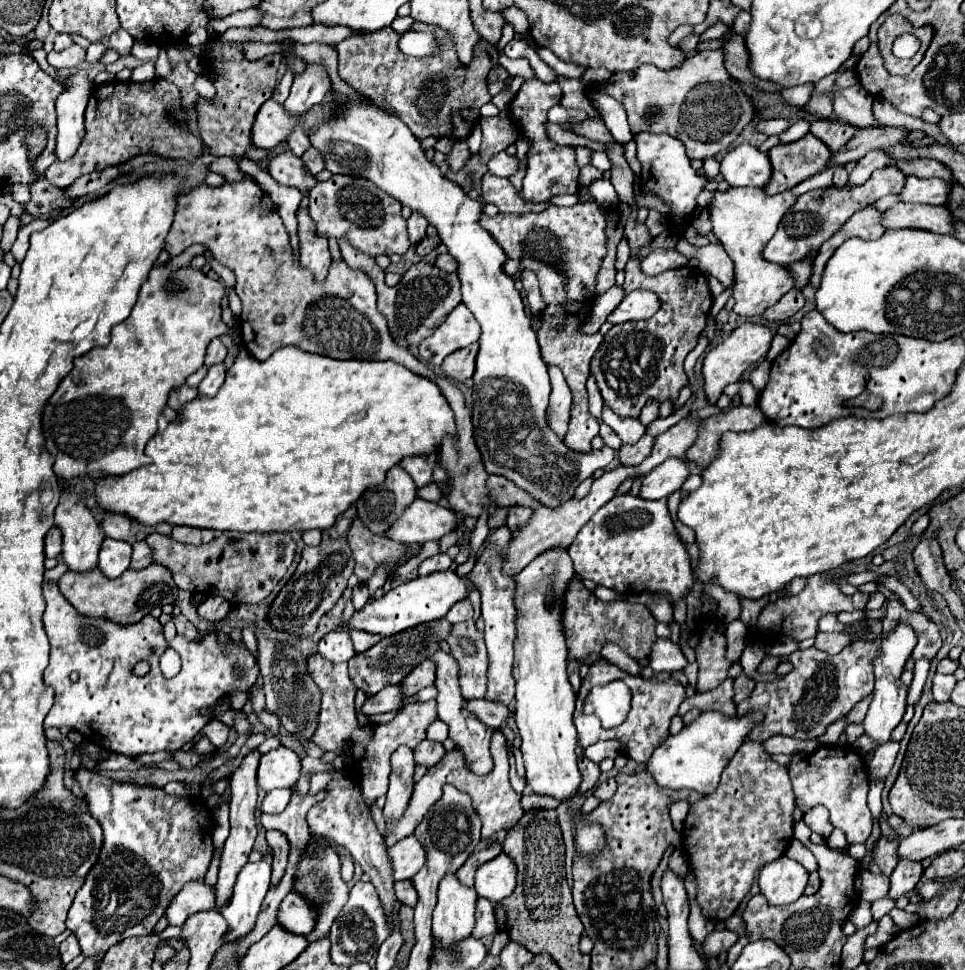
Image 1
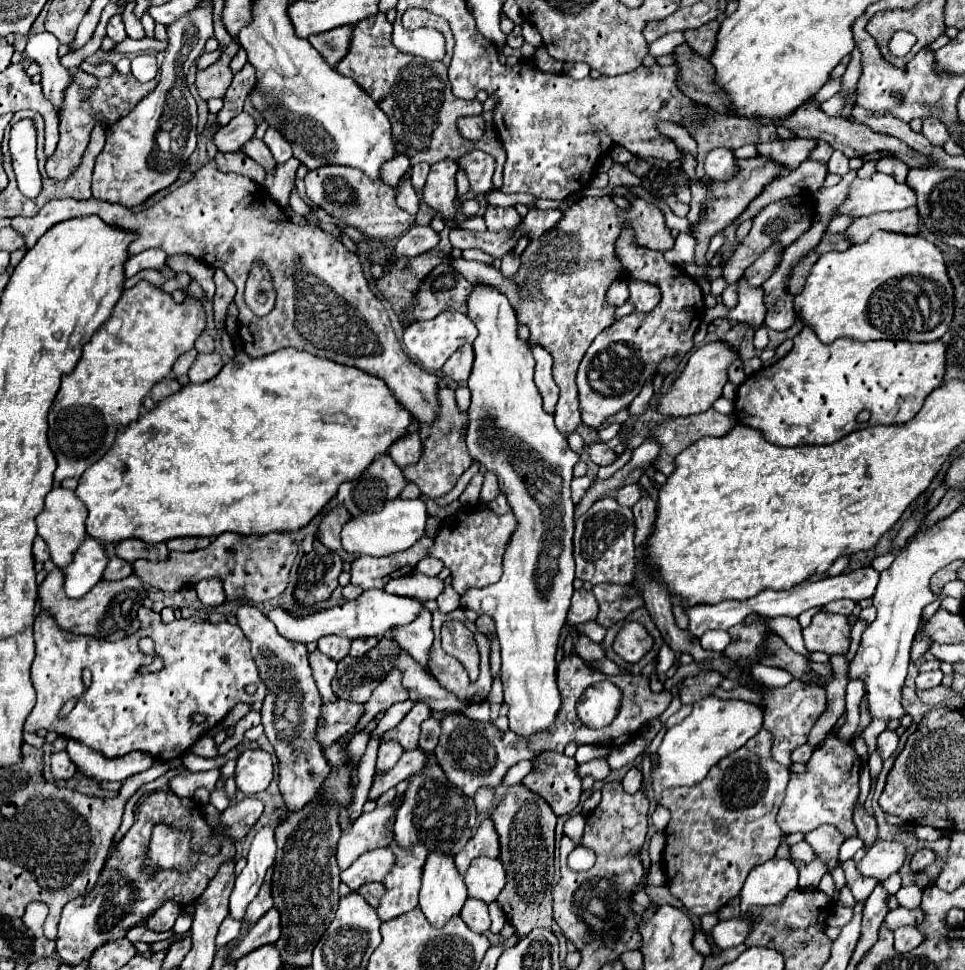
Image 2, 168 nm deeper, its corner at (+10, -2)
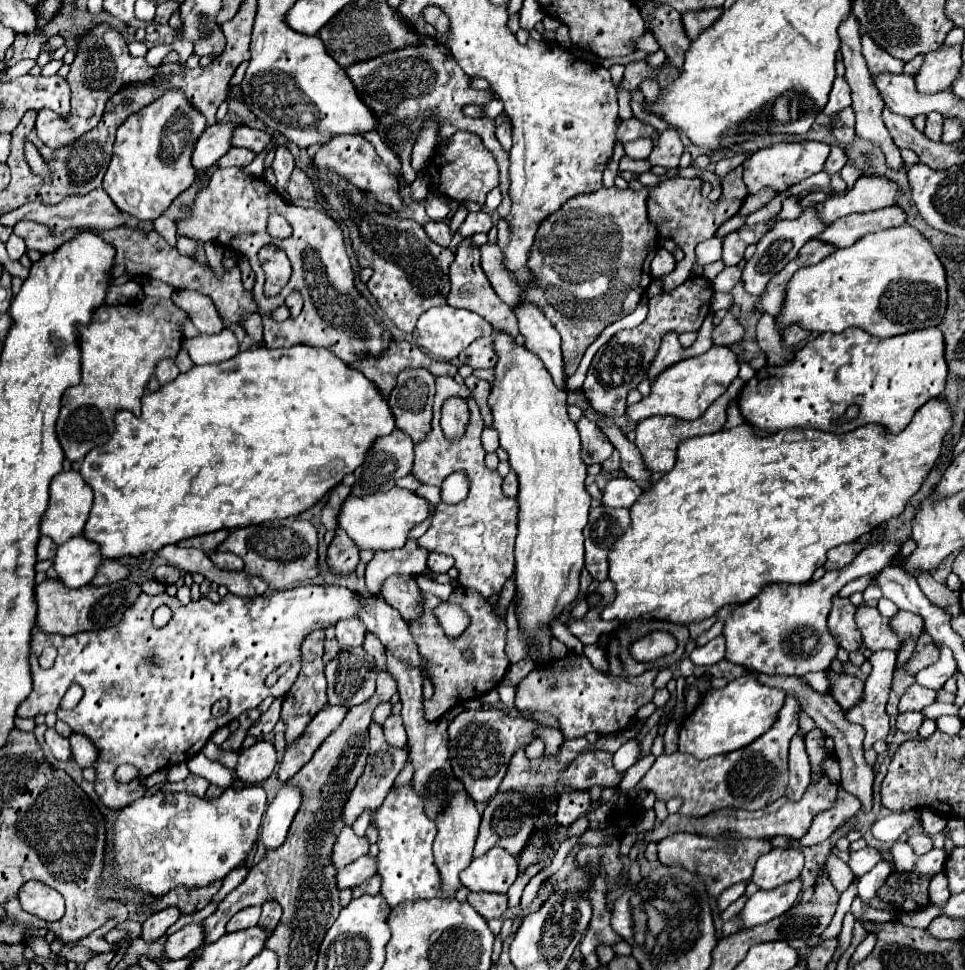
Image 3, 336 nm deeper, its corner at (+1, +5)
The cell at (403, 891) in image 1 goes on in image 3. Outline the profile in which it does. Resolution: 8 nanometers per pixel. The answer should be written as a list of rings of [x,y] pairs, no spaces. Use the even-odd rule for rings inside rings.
[[[372,876],[370,880],[364,880],[360,886],[352,890],[352,898],[358,898],[362,894],[378,894],[380,892],[380,876]]]

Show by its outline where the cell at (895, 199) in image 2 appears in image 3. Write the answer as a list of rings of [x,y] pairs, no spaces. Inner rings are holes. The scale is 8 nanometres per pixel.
[[[860,178],[850,192],[826,198],[818,216],[824,224],[832,224],[834,220],[854,212],[870,212],[874,208],[892,206],[896,196],[898,186],[886,178]]]

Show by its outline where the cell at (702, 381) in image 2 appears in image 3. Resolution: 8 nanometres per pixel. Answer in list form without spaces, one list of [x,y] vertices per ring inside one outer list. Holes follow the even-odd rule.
[[[712,346],[700,356],[680,360],[678,364],[660,372],[656,380],[652,380],[652,392],[646,398],[626,408],[626,420],[630,424],[638,424],[640,420],[650,416],[674,416],[680,420],[694,420],[702,416],[704,410],[728,390],[730,382],[738,376],[738,368],[740,364],[736,360],[736,354],[726,346]]]

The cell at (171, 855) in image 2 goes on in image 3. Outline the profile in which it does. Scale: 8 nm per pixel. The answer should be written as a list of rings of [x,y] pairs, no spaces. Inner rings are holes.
[[[262,786],[226,788],[218,798],[194,796],[188,792],[154,792],[142,796],[122,808],[114,820],[114,882],[118,888],[130,888],[142,896],[160,898],[172,888],[202,888],[216,880],[224,880],[238,868],[258,840],[262,814],[266,812],[266,792]]]

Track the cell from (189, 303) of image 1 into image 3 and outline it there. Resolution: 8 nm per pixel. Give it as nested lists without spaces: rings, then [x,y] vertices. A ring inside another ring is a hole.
[[[146,298],[142,308],[136,306],[102,305],[93,316],[108,316],[106,320],[94,320],[88,326],[78,324],[78,344],[80,344],[80,362],[82,362],[82,380],[78,386],[72,386],[62,396],[62,408],[56,424],[58,442],[64,450],[64,456],[70,462],[82,462],[86,452],[110,440],[114,432],[114,414],[118,410],[132,410],[140,412],[140,398],[144,396],[144,388],[154,374],[154,366],[162,358],[176,358],[180,344],[182,344],[182,324],[188,318],[172,300],[160,298]]]

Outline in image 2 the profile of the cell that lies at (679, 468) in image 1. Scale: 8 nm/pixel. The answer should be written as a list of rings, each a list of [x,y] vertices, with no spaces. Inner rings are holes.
[[[629,483],[629,485],[623,485],[623,487],[617,491],[617,497],[615,497],[615,499],[617,499],[621,505],[625,505],[625,507],[633,507],[633,505],[641,499],[641,495],[643,495],[641,485]]]

